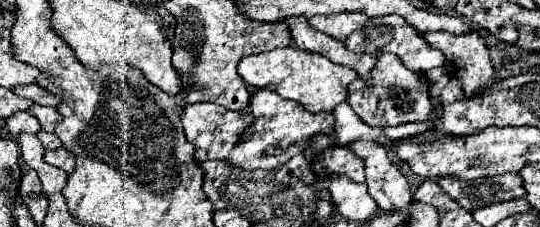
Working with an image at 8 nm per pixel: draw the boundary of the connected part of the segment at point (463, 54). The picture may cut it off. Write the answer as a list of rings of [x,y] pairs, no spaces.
[[[427,31],[427,33],[421,33],[421,37],[433,49],[443,51],[443,55],[445,55],[445,69],[449,71],[451,77],[455,77],[455,79],[459,79],[463,83],[463,89],[465,89],[467,95],[475,95],[475,93],[483,91],[495,79],[495,69],[491,65],[489,49],[485,47],[485,43],[479,37],[479,33],[469,31],[467,35],[449,35],[447,31]]]

